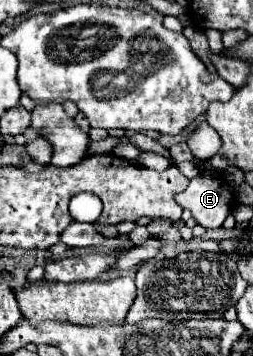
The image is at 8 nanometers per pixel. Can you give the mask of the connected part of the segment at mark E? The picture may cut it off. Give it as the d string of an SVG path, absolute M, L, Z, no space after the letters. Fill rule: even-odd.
M199 175L189 181L189 187L183 193L177 193L175 201L183 209L189 209L199 225L215 229L223 225L231 211L233 189L217 177Z

